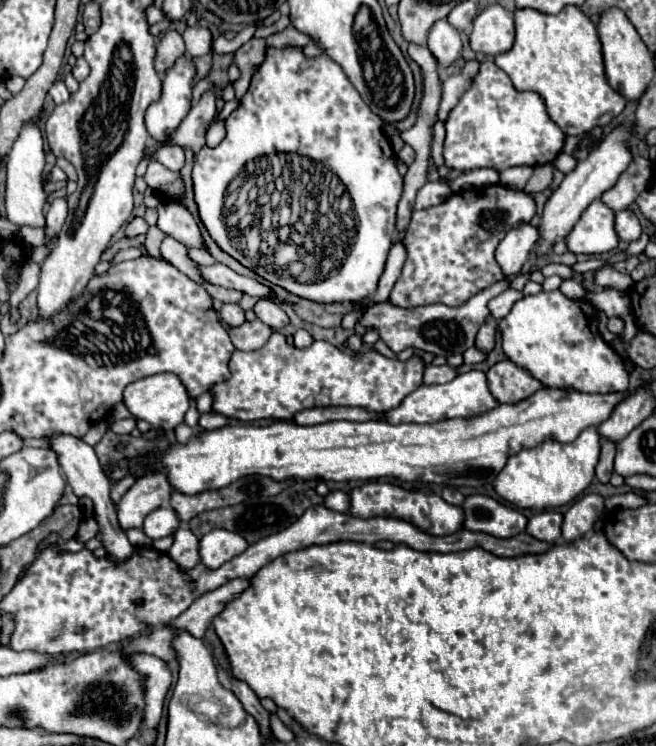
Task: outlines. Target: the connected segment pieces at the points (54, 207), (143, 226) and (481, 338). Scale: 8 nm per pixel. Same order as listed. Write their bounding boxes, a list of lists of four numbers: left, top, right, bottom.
[[46,199,68,235],[125,217,148,237],[476,317,496,353]]

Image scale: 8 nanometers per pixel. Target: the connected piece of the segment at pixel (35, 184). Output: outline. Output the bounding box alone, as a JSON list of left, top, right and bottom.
[6,125,46,227]

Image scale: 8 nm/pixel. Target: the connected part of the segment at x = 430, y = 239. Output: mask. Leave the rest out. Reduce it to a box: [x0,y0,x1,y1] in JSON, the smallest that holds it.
[390,185,536,307]

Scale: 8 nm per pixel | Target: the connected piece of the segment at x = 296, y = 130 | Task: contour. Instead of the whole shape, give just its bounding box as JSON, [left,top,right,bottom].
[192,47,402,303]

